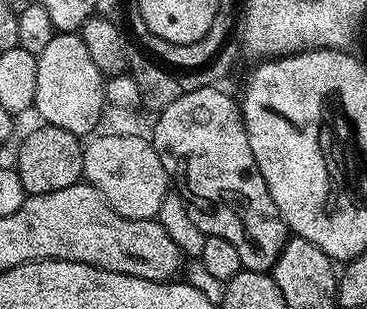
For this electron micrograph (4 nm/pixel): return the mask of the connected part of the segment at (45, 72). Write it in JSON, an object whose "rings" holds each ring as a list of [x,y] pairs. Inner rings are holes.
{"rings":[[[56,32],[45,47],[45,52],[37,57],[39,63],[34,109],[39,110],[43,117],[40,119],[46,125],[65,128],[65,132],[90,135],[101,117],[105,75],[97,68],[97,64],[93,64],[93,56],[89,56],[89,48],[85,48],[82,37],[75,32]]]}

